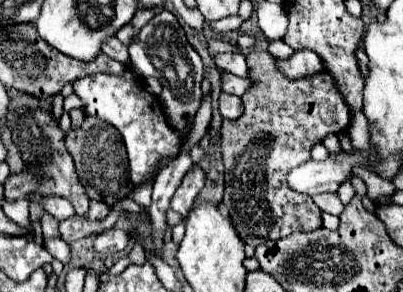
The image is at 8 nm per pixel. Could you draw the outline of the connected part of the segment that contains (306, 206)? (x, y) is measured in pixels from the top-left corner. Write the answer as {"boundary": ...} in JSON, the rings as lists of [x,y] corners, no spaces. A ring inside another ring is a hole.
{"boundary":[[[257,49],[247,55],[247,67],[255,85],[241,97],[245,111],[239,119],[225,119],[221,125],[221,153],[225,165],[223,205],[227,207],[231,223],[243,243],[257,247],[259,243],[265,243],[269,239],[279,239],[295,231],[315,231],[321,227],[319,207],[313,203],[311,197],[291,191],[291,187],[287,185],[287,171],[295,165],[305,163],[311,157],[311,147],[321,143],[325,135],[347,131],[351,111],[343,101],[339,89],[335,87],[333,77],[325,71],[299,81],[289,81],[277,71],[275,59],[267,51]]]}

